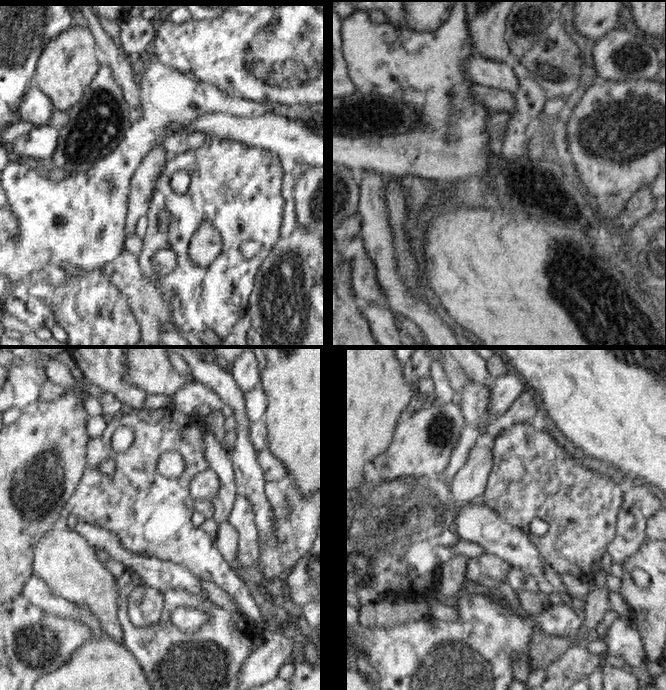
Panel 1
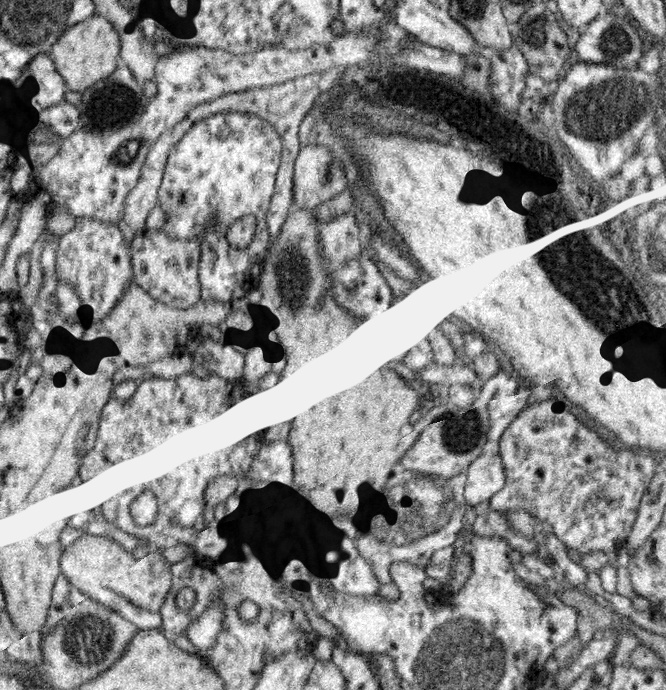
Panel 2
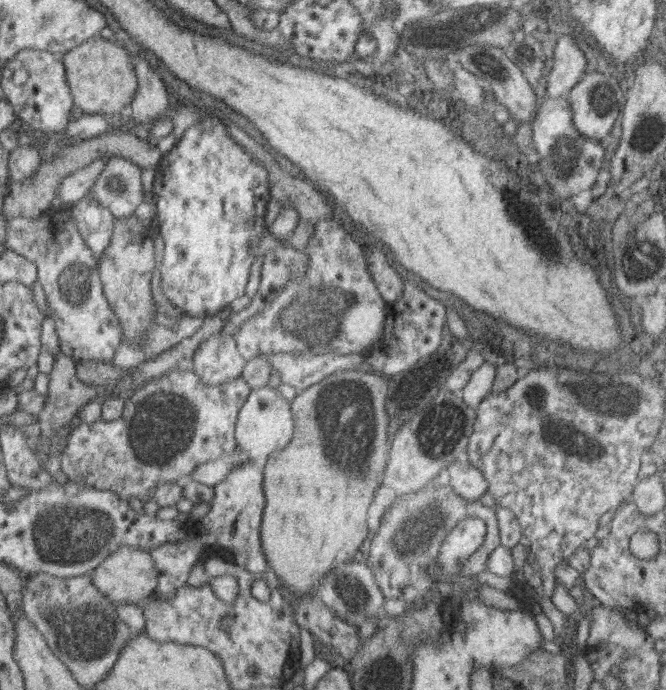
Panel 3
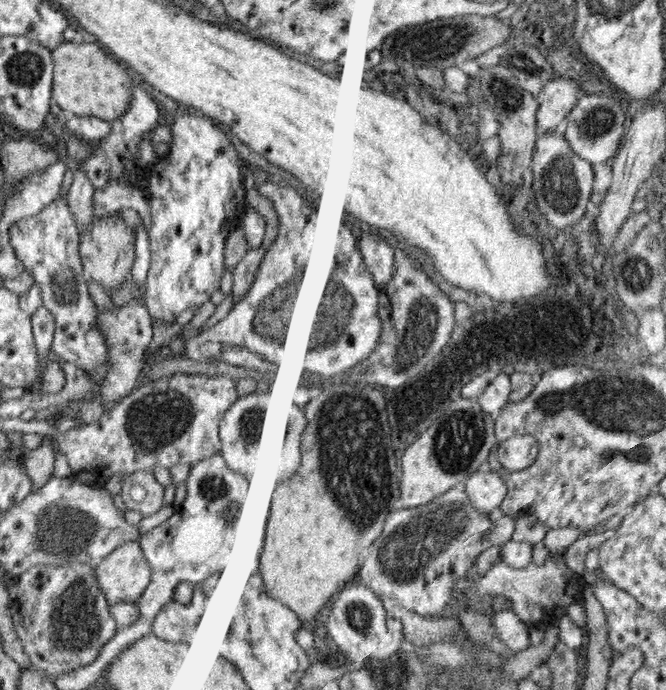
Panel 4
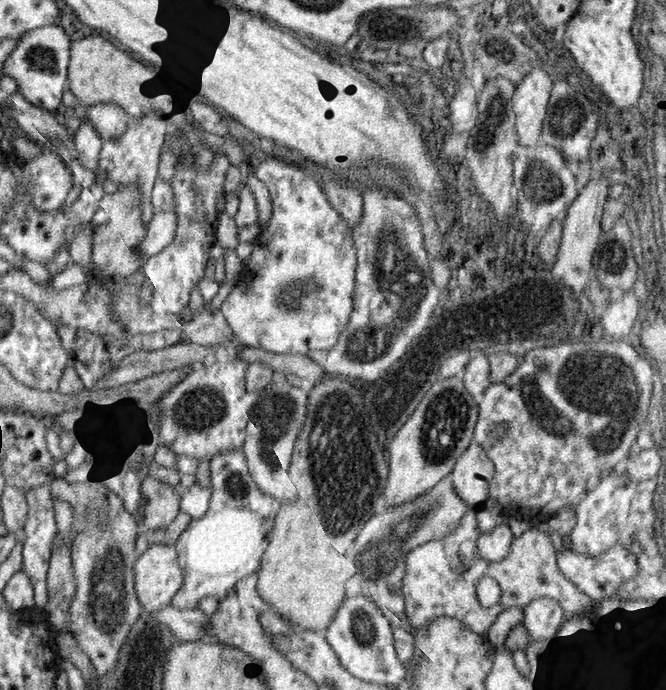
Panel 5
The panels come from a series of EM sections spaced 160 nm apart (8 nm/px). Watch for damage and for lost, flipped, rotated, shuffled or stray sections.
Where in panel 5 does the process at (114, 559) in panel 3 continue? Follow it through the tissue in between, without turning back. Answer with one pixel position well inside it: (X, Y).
(159, 577)

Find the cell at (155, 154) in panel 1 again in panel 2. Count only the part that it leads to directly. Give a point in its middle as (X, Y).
(143, 199)

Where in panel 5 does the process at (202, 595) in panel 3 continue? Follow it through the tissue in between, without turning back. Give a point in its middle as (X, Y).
(237, 624)

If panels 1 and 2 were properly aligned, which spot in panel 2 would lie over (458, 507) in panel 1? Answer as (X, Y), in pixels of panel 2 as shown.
(475, 499)

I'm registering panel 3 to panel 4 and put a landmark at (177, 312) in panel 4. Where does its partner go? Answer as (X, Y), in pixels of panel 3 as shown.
(187, 308)

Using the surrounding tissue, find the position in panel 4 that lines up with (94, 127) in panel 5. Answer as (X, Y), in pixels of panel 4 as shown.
(83, 137)

